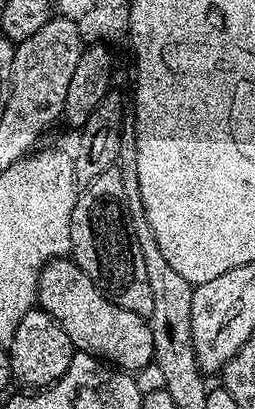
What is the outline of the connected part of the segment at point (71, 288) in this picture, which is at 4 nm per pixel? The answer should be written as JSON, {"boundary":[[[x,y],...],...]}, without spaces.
{"boundary":[[[57,257],[40,271],[36,290],[39,310],[50,313],[66,329],[76,351],[85,351],[97,359],[129,373],[141,371],[153,362],[154,337],[149,320],[138,313],[122,309],[101,291],[100,286],[71,257]]]}

